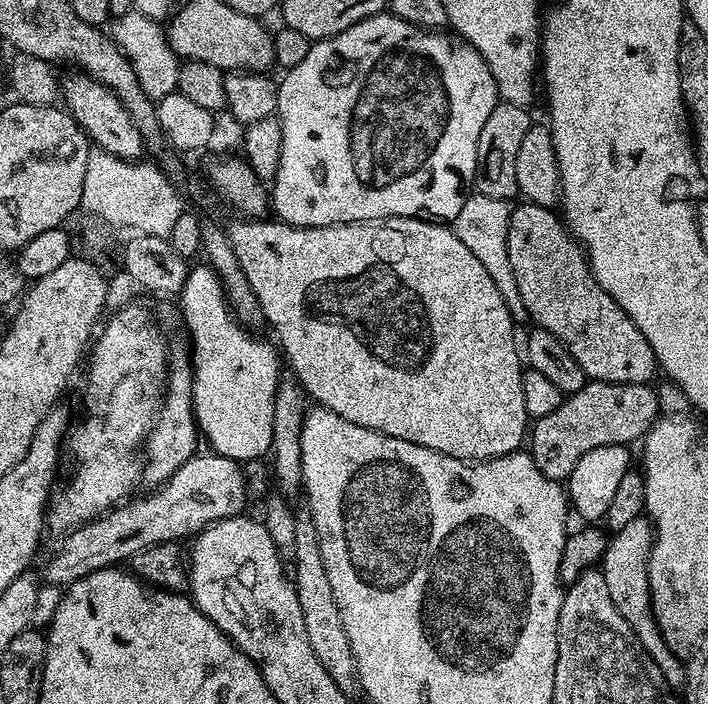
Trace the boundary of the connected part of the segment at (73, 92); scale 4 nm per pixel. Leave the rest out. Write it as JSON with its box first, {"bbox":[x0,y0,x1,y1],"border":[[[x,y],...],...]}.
{"bbox":[62,75,146,161],"border":[[[75,75],[63,77],[62,100],[67,111],[75,118],[76,125],[84,131],[85,136],[95,147],[106,150],[119,160],[139,161],[143,157],[140,155],[146,152],[146,145],[141,140],[138,126],[134,126],[126,106],[112,93],[112,89],[100,84],[92,76]]]}

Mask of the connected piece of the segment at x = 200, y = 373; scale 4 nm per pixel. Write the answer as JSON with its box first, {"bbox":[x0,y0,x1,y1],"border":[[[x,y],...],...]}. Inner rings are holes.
{"bbox":[178,263,282,462],"border":[[[207,263],[189,267],[186,284],[182,286],[178,297],[180,312],[184,315],[184,324],[192,335],[192,412],[196,415],[196,427],[199,435],[208,439],[208,444],[217,456],[225,456],[237,462],[267,457],[272,450],[274,438],[274,398],[276,387],[282,375],[282,360],[277,349],[272,348],[256,334],[245,328],[232,314],[227,300],[224,299],[224,287],[213,268]]]}

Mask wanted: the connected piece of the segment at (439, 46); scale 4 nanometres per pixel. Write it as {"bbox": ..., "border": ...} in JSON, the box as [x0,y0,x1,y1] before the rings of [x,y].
{"bbox":[270,14,498,228],"border":[[[391,14],[371,16],[342,34],[331,36],[313,43],[310,54],[298,62],[298,66],[287,69],[284,77],[279,77],[276,93],[276,116],[282,126],[282,156],[278,158],[278,172],[270,182],[270,208],[283,223],[296,228],[321,228],[335,224],[349,224],[364,220],[384,220],[387,216],[414,216],[435,218],[440,222],[450,222],[462,210],[462,202],[473,191],[476,183],[476,159],[478,158],[478,137],[490,110],[498,103],[498,93],[490,66],[465,40],[440,30],[419,28],[402,18]]]}

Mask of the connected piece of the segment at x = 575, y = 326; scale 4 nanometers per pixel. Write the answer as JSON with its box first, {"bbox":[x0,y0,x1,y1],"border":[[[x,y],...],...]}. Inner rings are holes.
{"bbox":[506,202,658,384],"border":[[[520,202],[512,209],[506,246],[510,266],[518,281],[518,294],[526,302],[531,323],[545,328],[566,346],[582,366],[588,380],[615,384],[646,384],[658,372],[656,355],[642,330],[598,286],[583,248],[568,231],[563,219],[553,209],[540,204]]]}

